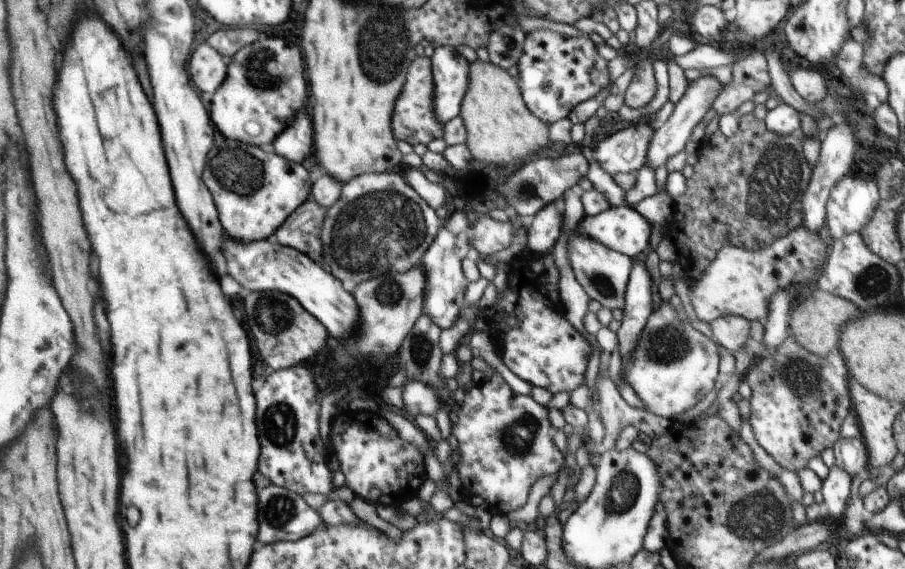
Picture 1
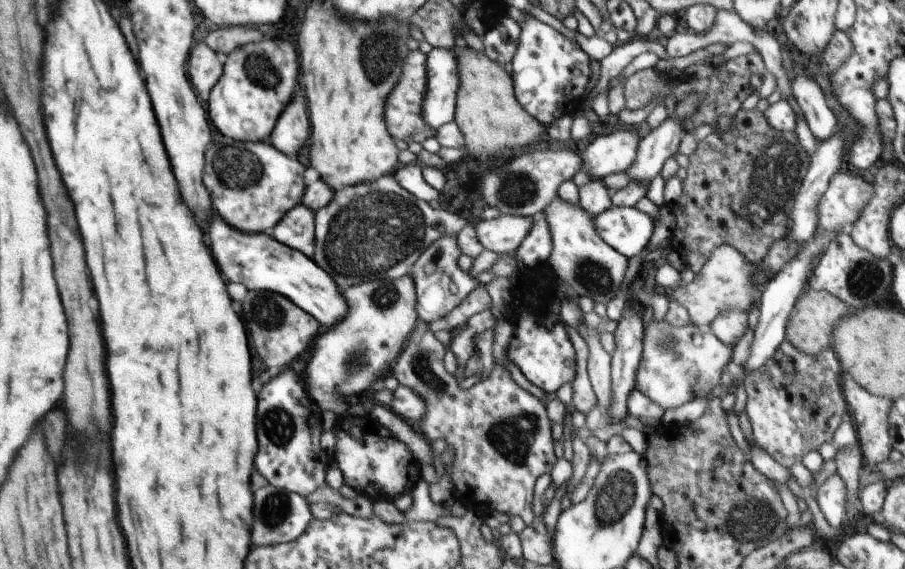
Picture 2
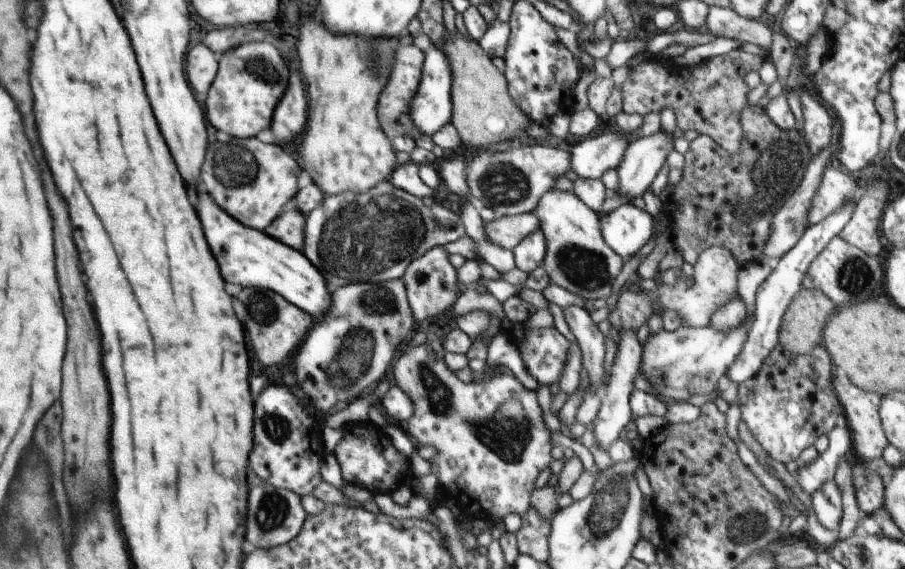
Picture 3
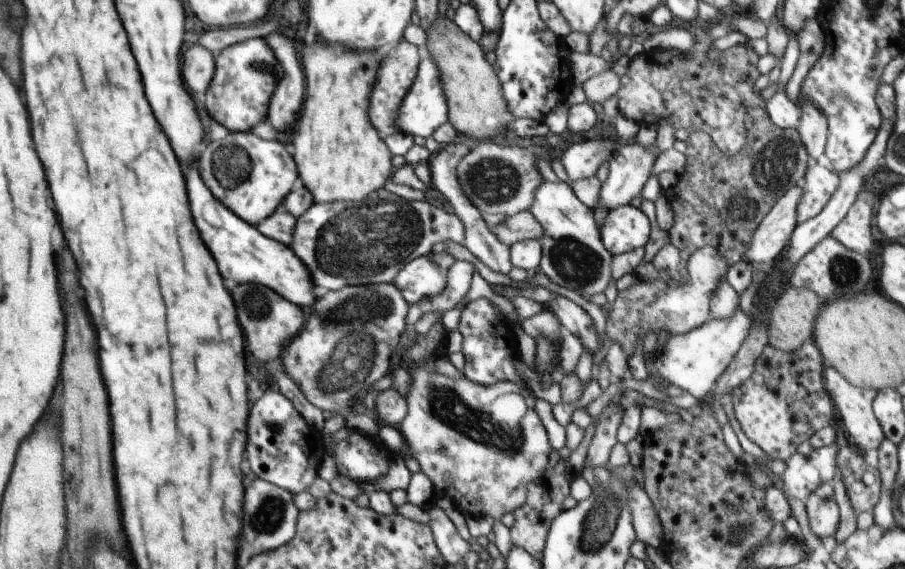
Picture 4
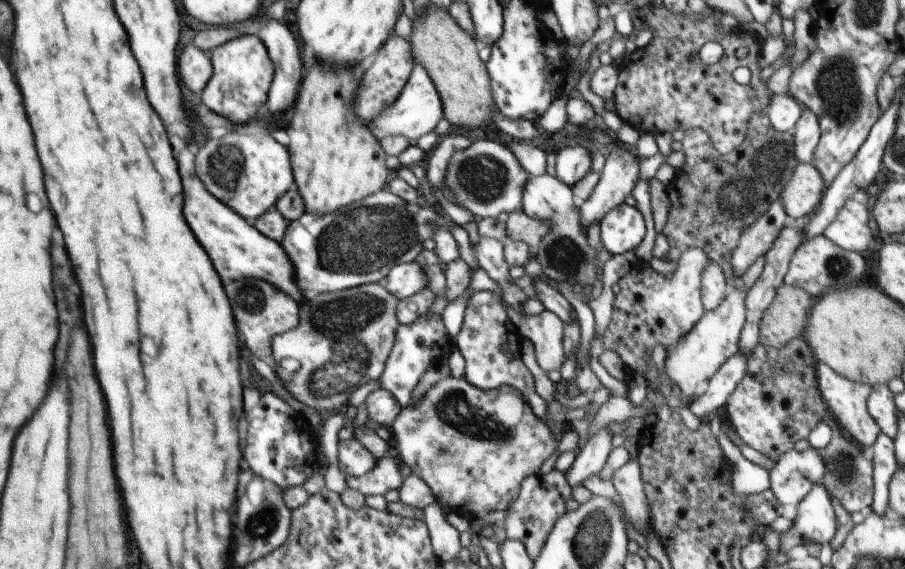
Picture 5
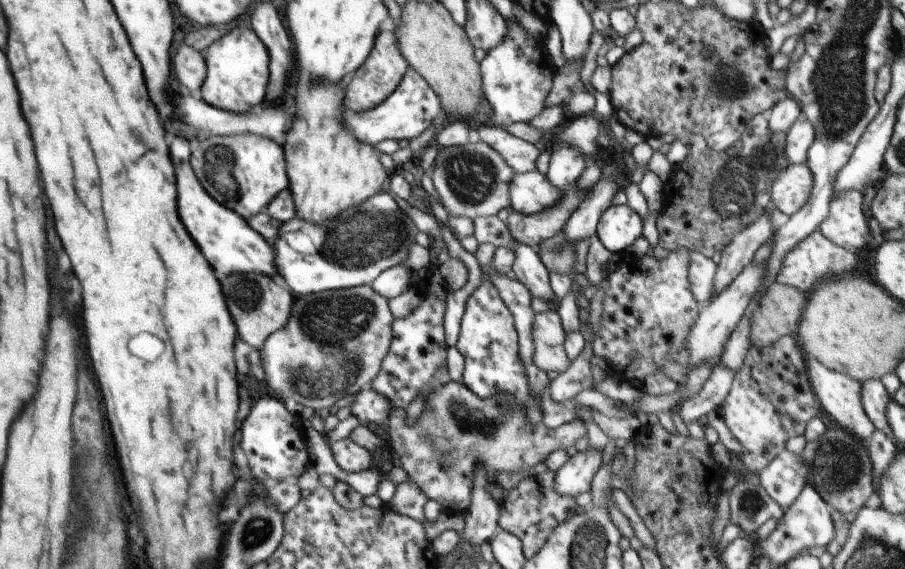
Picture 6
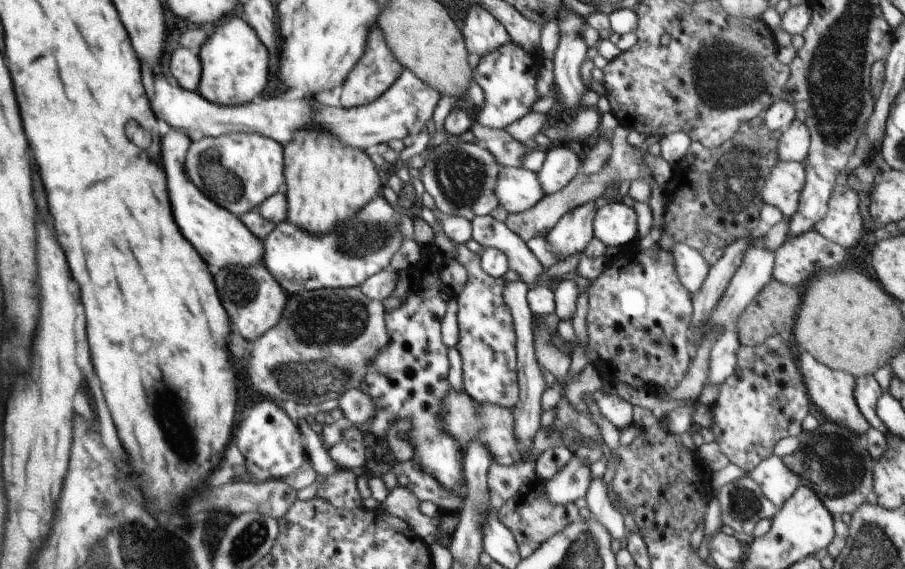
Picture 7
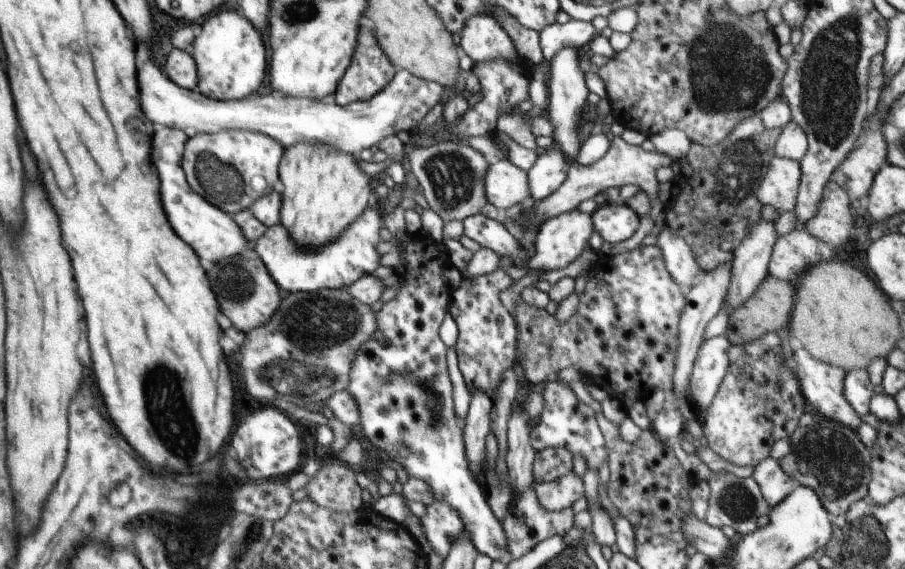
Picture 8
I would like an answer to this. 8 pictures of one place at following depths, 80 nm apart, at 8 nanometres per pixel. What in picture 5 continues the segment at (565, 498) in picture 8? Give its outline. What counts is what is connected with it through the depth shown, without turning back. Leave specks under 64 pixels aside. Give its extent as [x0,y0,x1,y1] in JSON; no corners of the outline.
[564,427,612,487]

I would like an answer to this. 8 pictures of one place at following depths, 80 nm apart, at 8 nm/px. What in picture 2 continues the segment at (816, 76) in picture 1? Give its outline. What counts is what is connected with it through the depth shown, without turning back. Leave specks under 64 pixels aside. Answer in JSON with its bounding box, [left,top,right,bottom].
[791,71,839,144]

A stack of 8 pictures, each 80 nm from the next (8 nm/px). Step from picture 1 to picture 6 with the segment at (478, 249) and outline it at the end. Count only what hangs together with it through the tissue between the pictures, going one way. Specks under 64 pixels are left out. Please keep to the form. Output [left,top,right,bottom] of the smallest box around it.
[506,186,587,249]

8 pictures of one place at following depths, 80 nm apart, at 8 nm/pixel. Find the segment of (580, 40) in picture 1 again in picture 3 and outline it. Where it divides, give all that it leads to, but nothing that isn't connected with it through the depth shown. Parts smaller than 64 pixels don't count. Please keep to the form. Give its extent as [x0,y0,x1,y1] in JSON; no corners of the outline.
[504,1,581,127]

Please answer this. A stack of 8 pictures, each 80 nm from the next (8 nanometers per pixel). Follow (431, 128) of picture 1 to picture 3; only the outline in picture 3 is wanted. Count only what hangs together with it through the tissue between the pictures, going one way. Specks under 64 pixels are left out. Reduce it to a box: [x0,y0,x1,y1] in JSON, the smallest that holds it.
[377,45,424,139]

